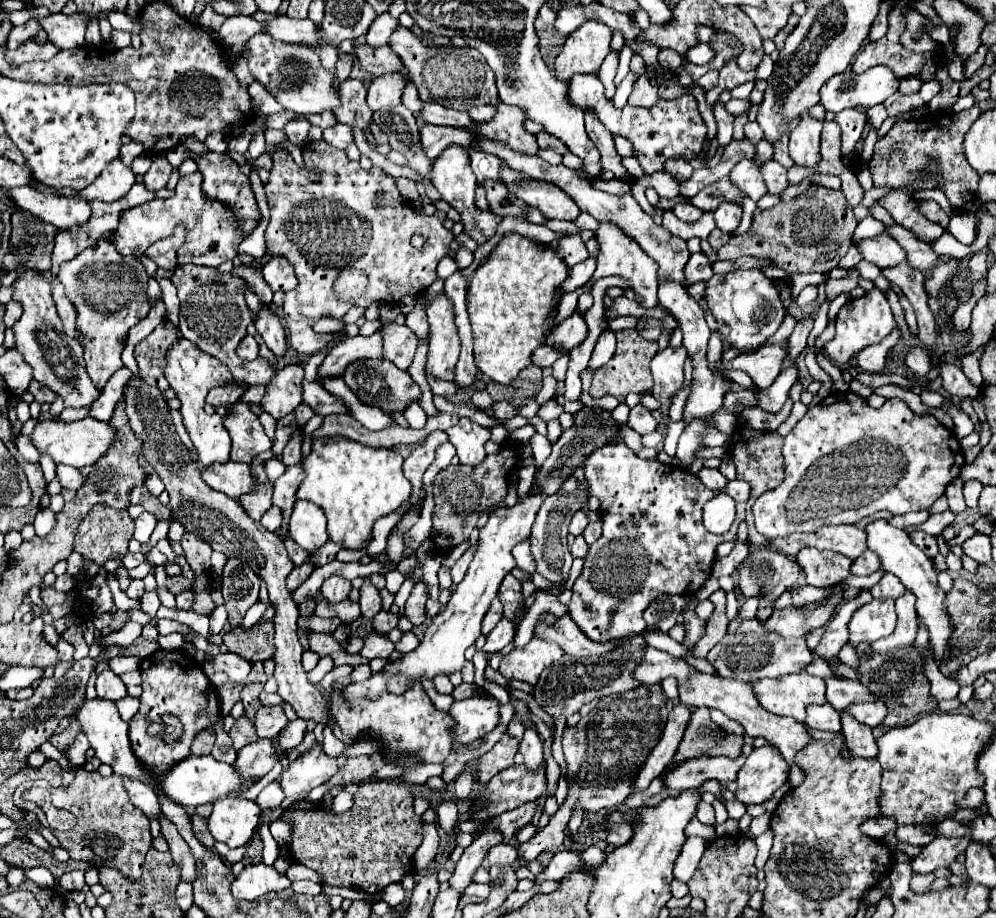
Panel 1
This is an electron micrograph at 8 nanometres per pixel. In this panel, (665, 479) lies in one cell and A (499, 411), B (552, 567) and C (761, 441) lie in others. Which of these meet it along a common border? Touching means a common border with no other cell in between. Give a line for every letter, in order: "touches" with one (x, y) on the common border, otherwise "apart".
A: apart
B: touches (585, 489)
C: touches (749, 495)

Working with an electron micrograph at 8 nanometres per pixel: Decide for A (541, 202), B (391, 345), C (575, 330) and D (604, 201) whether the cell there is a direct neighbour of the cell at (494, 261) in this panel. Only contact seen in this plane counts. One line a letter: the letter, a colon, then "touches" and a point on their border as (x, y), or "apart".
A: apart
B: apart
C: touches (548, 335)
D: apart

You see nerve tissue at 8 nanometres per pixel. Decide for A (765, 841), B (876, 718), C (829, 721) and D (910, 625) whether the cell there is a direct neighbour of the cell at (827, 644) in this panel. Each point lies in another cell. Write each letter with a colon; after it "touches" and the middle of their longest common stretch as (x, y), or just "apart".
A: apart
B: apart
C: apart
D: apart

